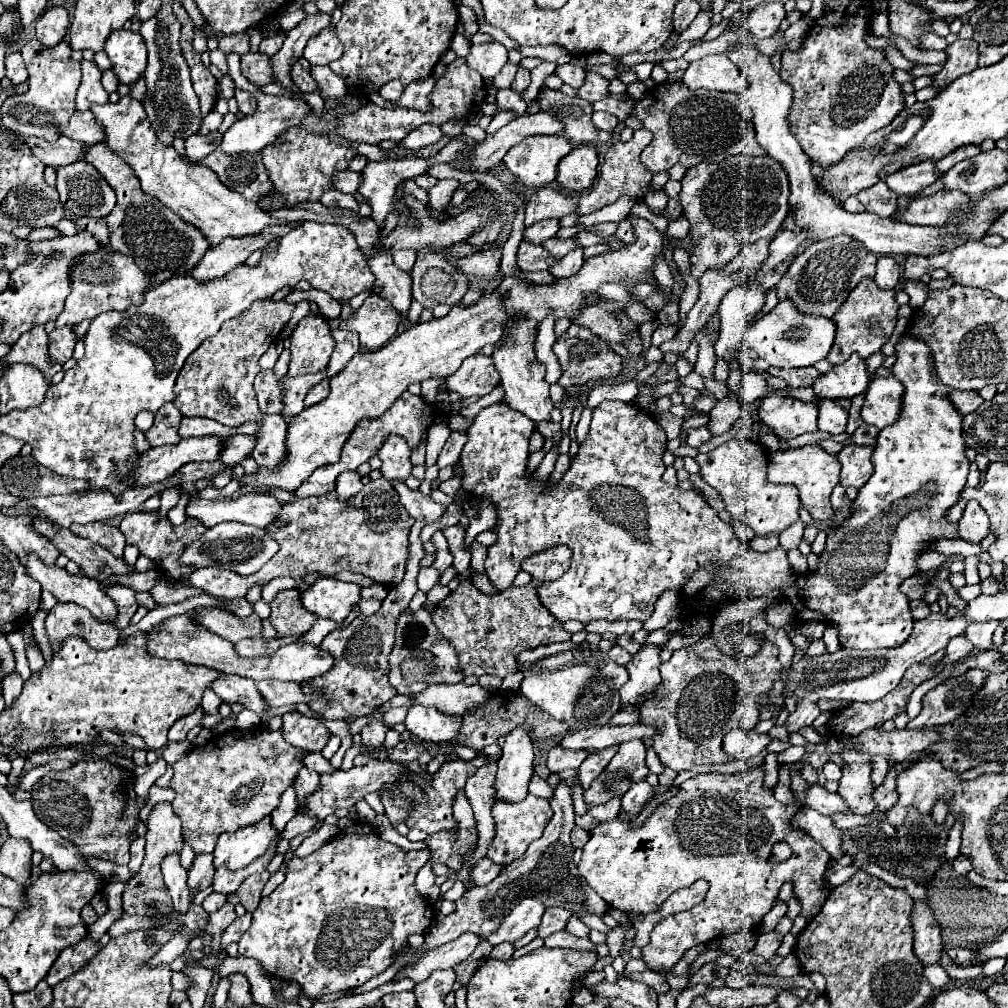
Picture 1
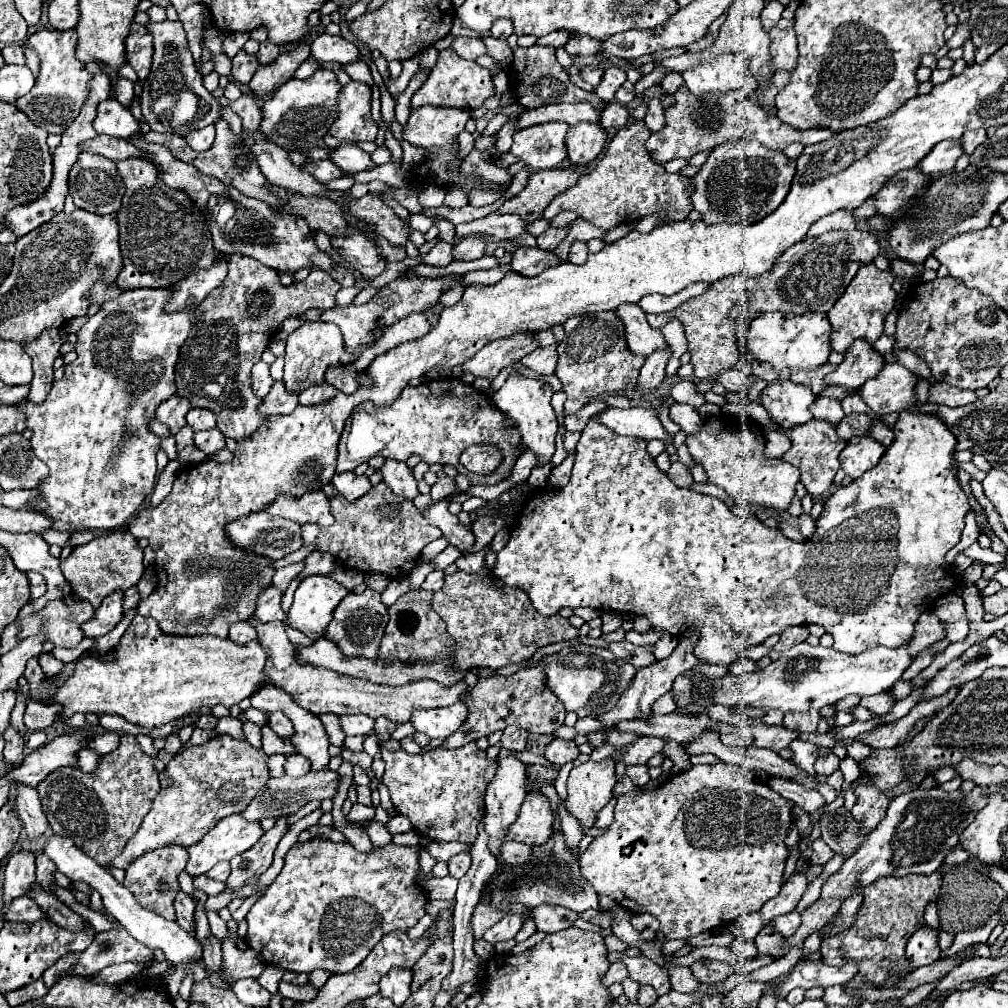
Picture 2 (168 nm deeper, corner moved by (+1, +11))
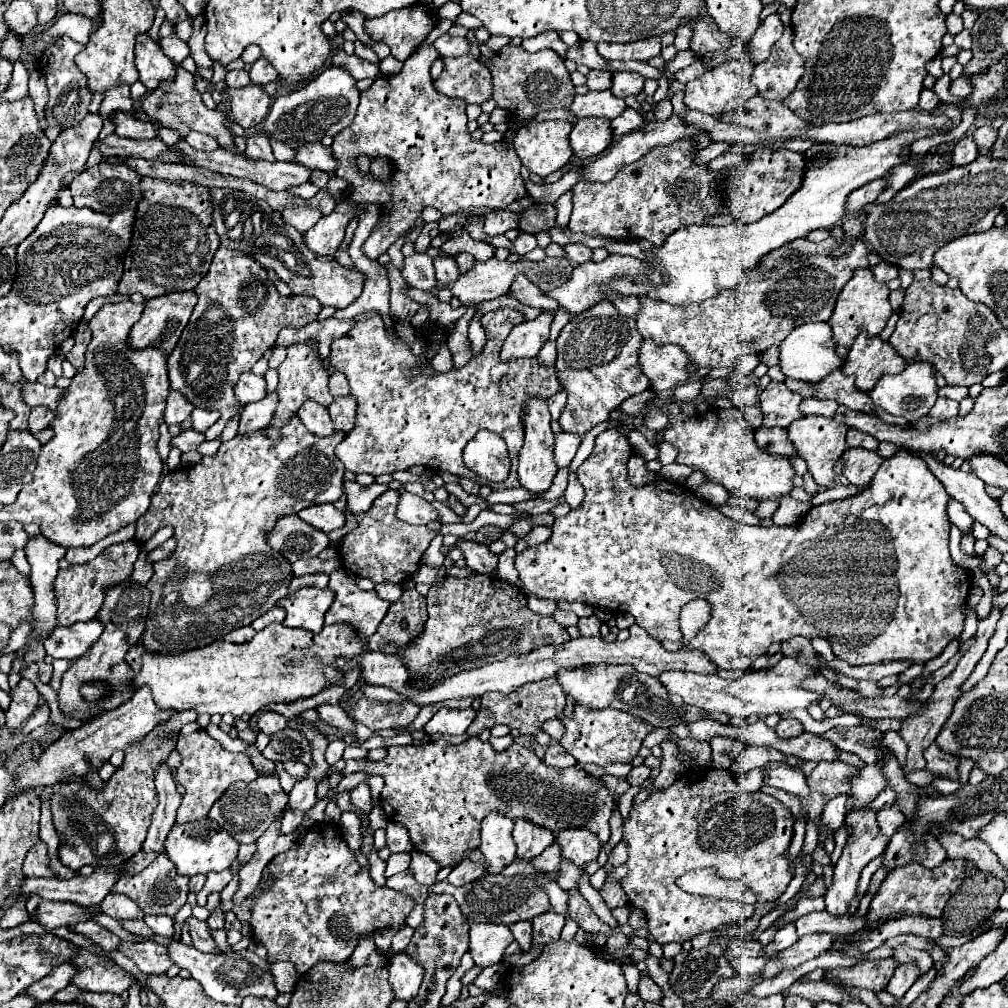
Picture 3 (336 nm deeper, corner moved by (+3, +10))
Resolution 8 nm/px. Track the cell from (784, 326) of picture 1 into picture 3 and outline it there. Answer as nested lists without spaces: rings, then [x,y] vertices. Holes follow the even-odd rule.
[[[811,322],[811,324],[803,324],[797,326],[783,342],[781,342],[781,370],[787,378],[795,378],[801,382],[821,382],[827,374],[831,374],[833,370],[841,368],[843,358],[837,356],[835,352],[835,344],[833,344],[833,336],[831,336],[831,326],[827,322]]]

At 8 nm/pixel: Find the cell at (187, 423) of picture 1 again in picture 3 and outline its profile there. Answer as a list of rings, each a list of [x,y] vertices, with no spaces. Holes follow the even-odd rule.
[[[195,408],[193,414],[191,414],[191,420],[193,420],[193,428],[195,428],[197,432],[205,432],[207,428],[211,428],[211,426],[219,420],[219,414],[217,414],[217,410]]]

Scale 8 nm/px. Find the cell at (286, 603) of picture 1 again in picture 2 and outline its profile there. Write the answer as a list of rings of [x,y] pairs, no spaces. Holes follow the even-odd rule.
[[[293,563],[293,565],[287,565],[283,569],[277,569],[275,575],[273,575],[273,587],[279,589],[281,593],[285,593],[285,589],[289,587],[289,583],[303,571],[303,563]]]

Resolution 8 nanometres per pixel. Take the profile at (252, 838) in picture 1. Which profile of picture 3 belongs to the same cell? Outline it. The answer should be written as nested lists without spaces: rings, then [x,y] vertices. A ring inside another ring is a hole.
[[[209,818],[185,822],[185,824],[175,822],[175,826],[169,830],[167,842],[165,842],[165,852],[171,858],[171,862],[175,864],[177,874],[185,874],[185,876],[227,870],[231,860],[237,856],[237,848],[239,848],[239,844],[231,838],[231,834],[227,834],[227,830],[223,830],[223,827],[219,826],[217,822],[211,822]]]

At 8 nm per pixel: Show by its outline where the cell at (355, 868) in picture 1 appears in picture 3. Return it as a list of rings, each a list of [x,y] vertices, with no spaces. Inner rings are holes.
[[[329,826],[311,828],[301,844],[295,848],[277,854],[265,868],[265,878],[271,878],[271,886],[259,888],[255,892],[255,902],[251,906],[249,924],[253,928],[253,936],[267,948],[269,962],[289,960],[295,964],[299,974],[305,974],[315,962],[345,962],[359,938],[363,934],[373,934],[381,928],[401,928],[405,924],[407,914],[413,910],[411,898],[405,894],[395,894],[391,888],[379,888],[365,868],[359,868],[353,852],[349,850],[347,842],[337,834],[331,832]]]

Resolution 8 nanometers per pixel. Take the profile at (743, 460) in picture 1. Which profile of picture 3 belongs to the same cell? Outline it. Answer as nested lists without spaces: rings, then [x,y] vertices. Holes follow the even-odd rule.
[[[709,408],[693,416],[685,416],[665,428],[663,440],[673,444],[679,454],[675,462],[699,468],[707,480],[721,484],[731,496],[749,496],[761,500],[779,500],[793,490],[795,470],[785,456],[761,450],[753,438],[739,408]]]

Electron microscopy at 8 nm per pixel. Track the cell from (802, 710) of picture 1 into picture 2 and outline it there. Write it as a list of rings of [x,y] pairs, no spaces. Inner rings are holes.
[[[807,709],[807,711],[795,711],[795,713],[785,713],[783,725],[787,729],[799,729],[799,731],[815,731],[819,721],[819,711],[817,709]]]

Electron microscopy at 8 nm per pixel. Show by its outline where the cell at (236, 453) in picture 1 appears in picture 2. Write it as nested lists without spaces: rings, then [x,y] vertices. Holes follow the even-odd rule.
[[[215,427],[207,431],[195,433],[195,445],[205,453],[205,455],[215,455],[221,449],[225,449],[225,435]]]

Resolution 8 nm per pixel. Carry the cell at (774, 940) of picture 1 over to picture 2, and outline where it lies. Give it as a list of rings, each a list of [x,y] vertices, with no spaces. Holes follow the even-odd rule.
[[[793,911],[793,913],[789,913],[789,915],[775,917],[775,919],[771,921],[771,925],[773,925],[773,929],[775,929],[777,933],[781,933],[783,937],[791,937],[791,935],[797,931],[797,927],[801,925],[801,915],[799,915],[797,911]]]

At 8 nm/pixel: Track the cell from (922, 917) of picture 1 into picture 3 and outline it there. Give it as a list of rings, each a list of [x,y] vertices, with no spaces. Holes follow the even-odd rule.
[[[901,964],[899,970],[895,970],[893,978],[889,980],[887,992],[889,992],[891,996],[895,996],[897,1000],[903,998],[905,992],[907,992],[907,990],[913,986],[913,982],[917,980],[917,974],[919,974],[919,972],[915,970],[913,964]]]

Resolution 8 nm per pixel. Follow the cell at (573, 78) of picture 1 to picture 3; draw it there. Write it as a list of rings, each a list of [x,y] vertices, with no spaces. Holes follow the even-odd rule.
[[[591,70],[587,74],[587,86],[589,90],[607,90],[611,88],[611,78],[613,74],[607,70]]]

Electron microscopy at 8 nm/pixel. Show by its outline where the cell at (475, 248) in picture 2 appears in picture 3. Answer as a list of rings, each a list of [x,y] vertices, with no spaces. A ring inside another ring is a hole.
[[[435,258],[433,266],[435,266],[437,286],[447,286],[455,282],[455,278],[459,278],[459,268],[455,258]]]

